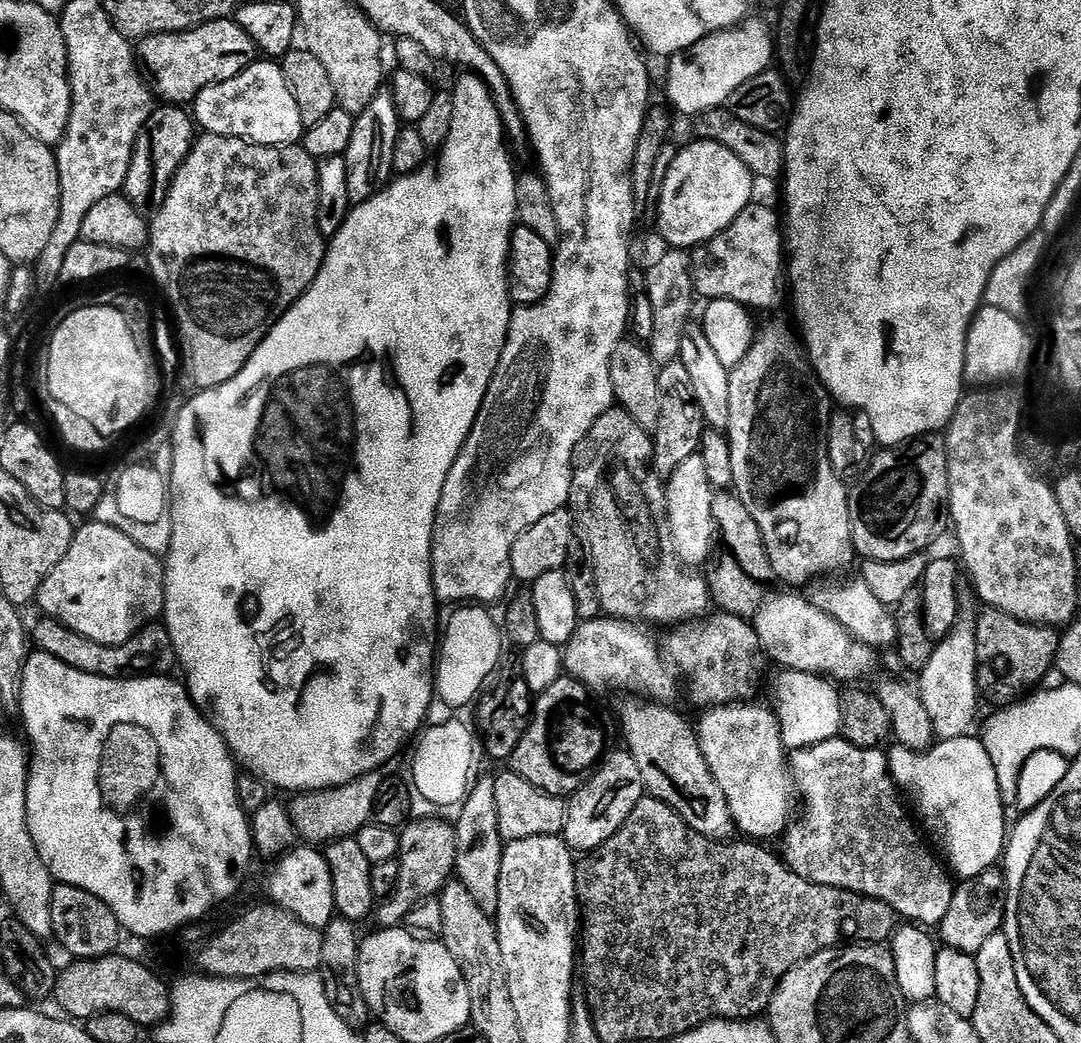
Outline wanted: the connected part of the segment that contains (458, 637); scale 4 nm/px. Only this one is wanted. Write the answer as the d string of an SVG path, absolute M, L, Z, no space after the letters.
M460 606L456 613L448 620L448 625L443 625L442 635L438 640L438 659L436 661L436 683L440 685L441 691L446 700L452 704L462 704L479 688L480 680L483 680L484 673L488 669L497 671L500 651L506 648L506 640L502 635L501 625L491 616L489 609L484 606Z

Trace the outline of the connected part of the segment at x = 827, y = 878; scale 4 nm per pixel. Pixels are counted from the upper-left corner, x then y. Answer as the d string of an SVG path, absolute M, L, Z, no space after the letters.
M835 738L808 748L797 748L791 756L792 776L796 779L794 788L804 799L804 813L797 824L787 825L788 837L784 840L782 860L788 869L815 884L878 898L894 906L897 917L917 926L939 926L942 918L946 918L946 910L950 910L954 880L918 831L901 791L892 779L887 755L880 748L859 748L846 739Z

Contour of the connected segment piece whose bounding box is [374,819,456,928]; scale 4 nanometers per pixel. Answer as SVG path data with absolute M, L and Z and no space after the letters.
M416 820L404 825L400 832L400 869L398 886L389 899L375 909L374 920L380 928L398 928L406 914L423 900L439 897L456 870L456 829L444 820Z

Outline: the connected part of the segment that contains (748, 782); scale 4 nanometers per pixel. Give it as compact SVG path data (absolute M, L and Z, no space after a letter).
M723 706L714 707L711 710L705 711L704 716L698 723L698 735L700 737L700 749L702 754L706 758L706 762L710 766L710 770L714 774L714 778L718 782L718 786L722 786L722 794L726 794L726 802L730 806L730 814L736 820L736 827L741 833L745 832L745 837L748 838L764 838L767 832L772 832L780 823L783 825L785 821L789 819L788 816L788 788L790 792L790 786L784 782L784 776L780 773L780 759L783 758L784 754L786 756L786 747L783 741L780 739L780 726L779 722L776 720L776 716L773 711L769 710L767 707L763 708L748 708L752 706Z

